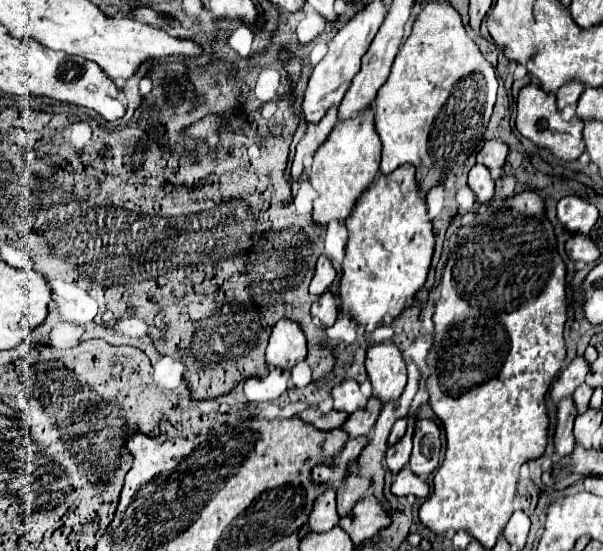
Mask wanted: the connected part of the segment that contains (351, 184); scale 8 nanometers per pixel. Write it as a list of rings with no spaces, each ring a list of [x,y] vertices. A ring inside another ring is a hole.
[[[371,104],[361,114],[347,120],[339,120],[335,124],[335,130],[329,132],[327,140],[315,152],[309,178],[317,192],[317,198],[313,202],[313,220],[317,224],[329,224],[333,218],[345,220],[353,212],[355,200],[359,198],[359,194],[377,178],[381,144],[375,132],[373,118],[375,116],[373,116],[373,104]]]

